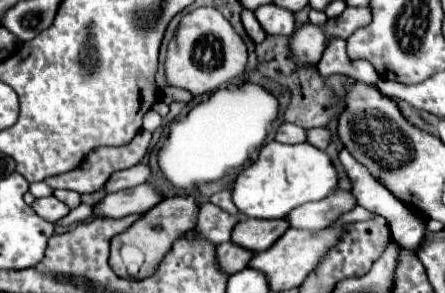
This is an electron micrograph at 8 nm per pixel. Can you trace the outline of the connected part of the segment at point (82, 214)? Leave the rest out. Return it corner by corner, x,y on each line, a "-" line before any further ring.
78,205
76,209
72,209
72,213
68,213
64,219
60,219
56,225
64,225
64,227
68,227
68,225
72,225
72,223
78,223
78,221
86,221
86,219
90,219
92,217
92,207
90,205

